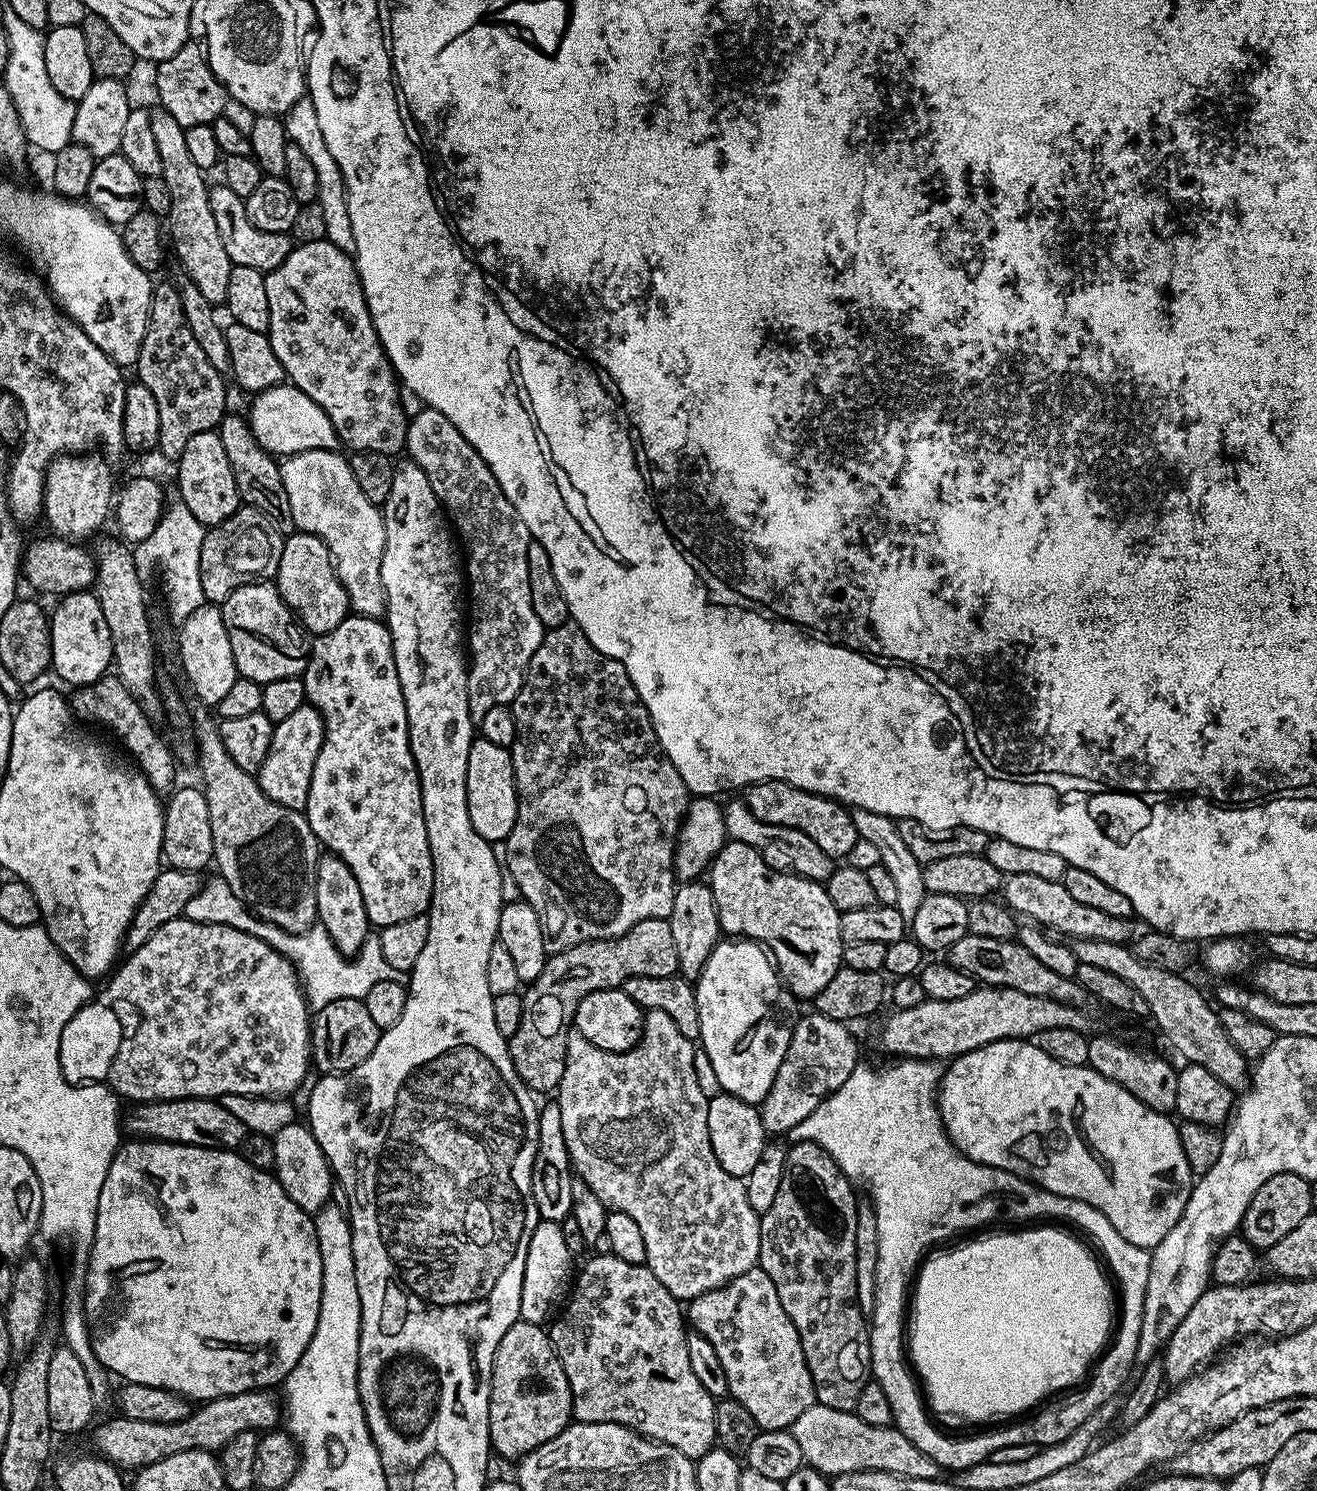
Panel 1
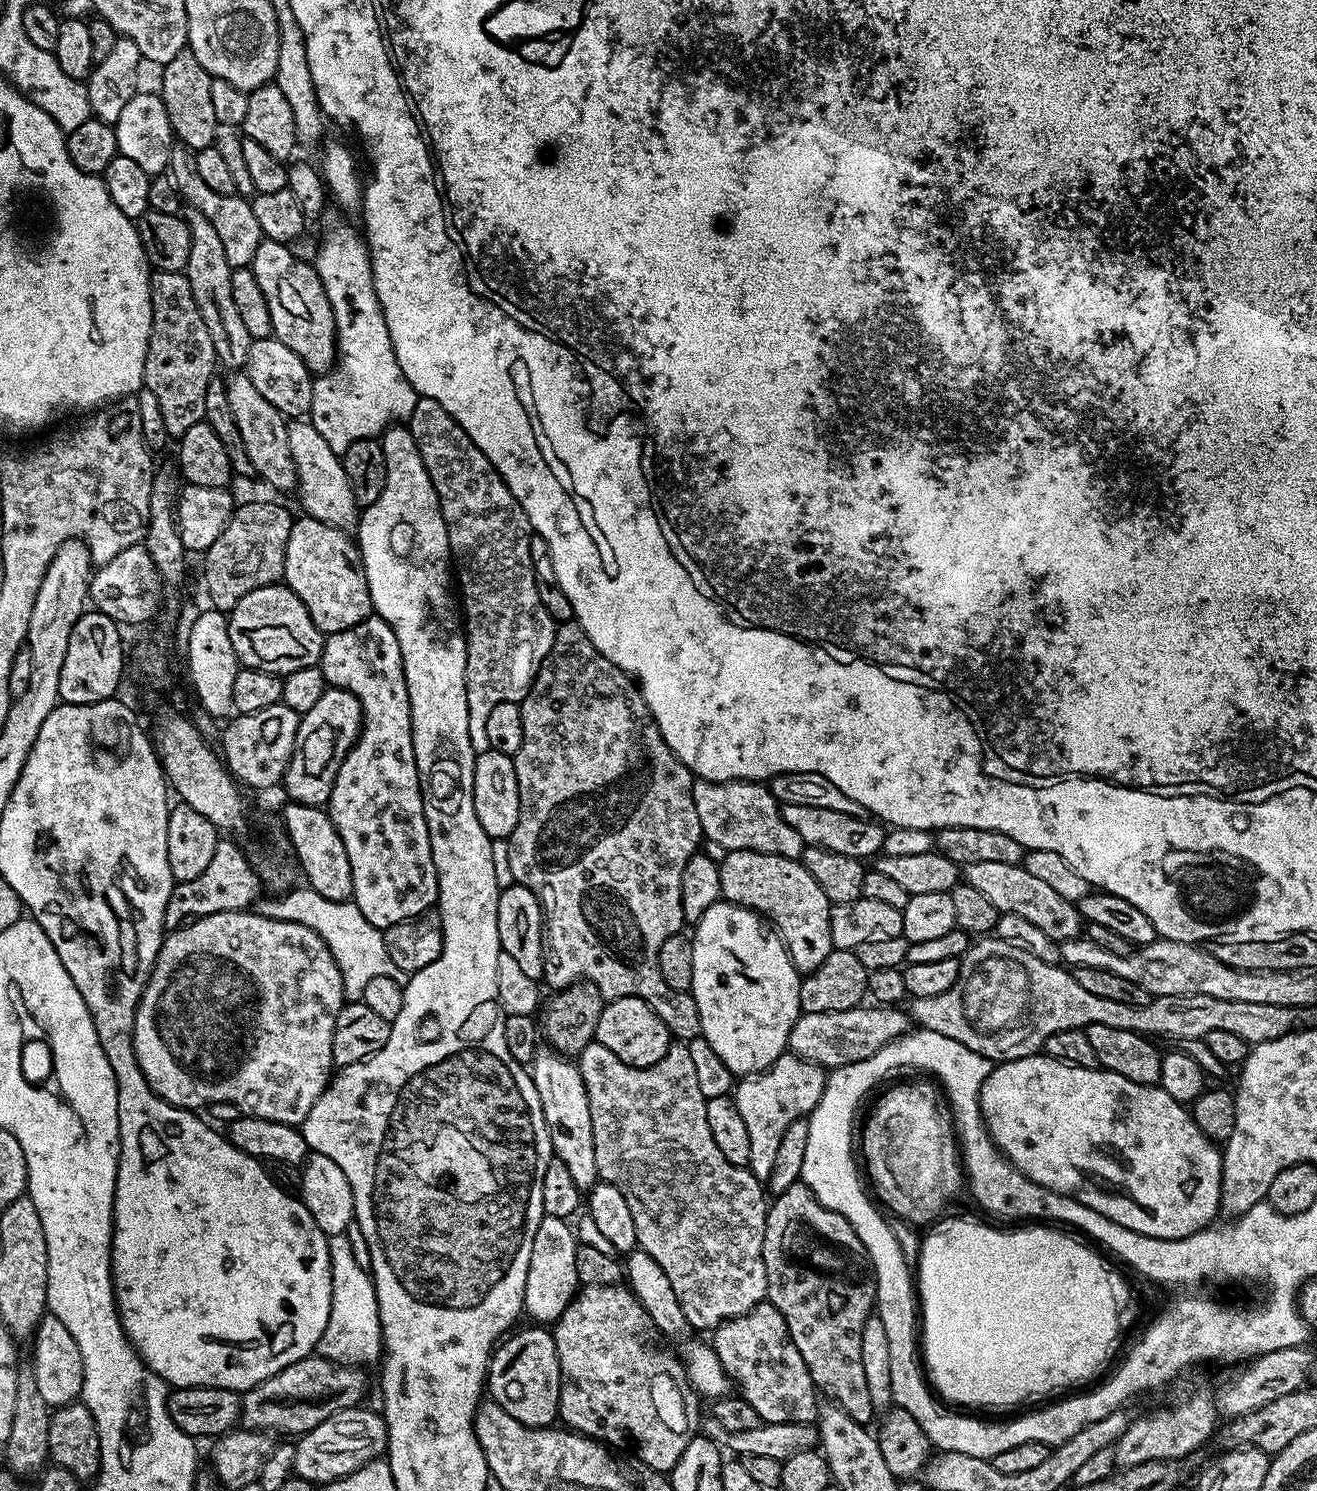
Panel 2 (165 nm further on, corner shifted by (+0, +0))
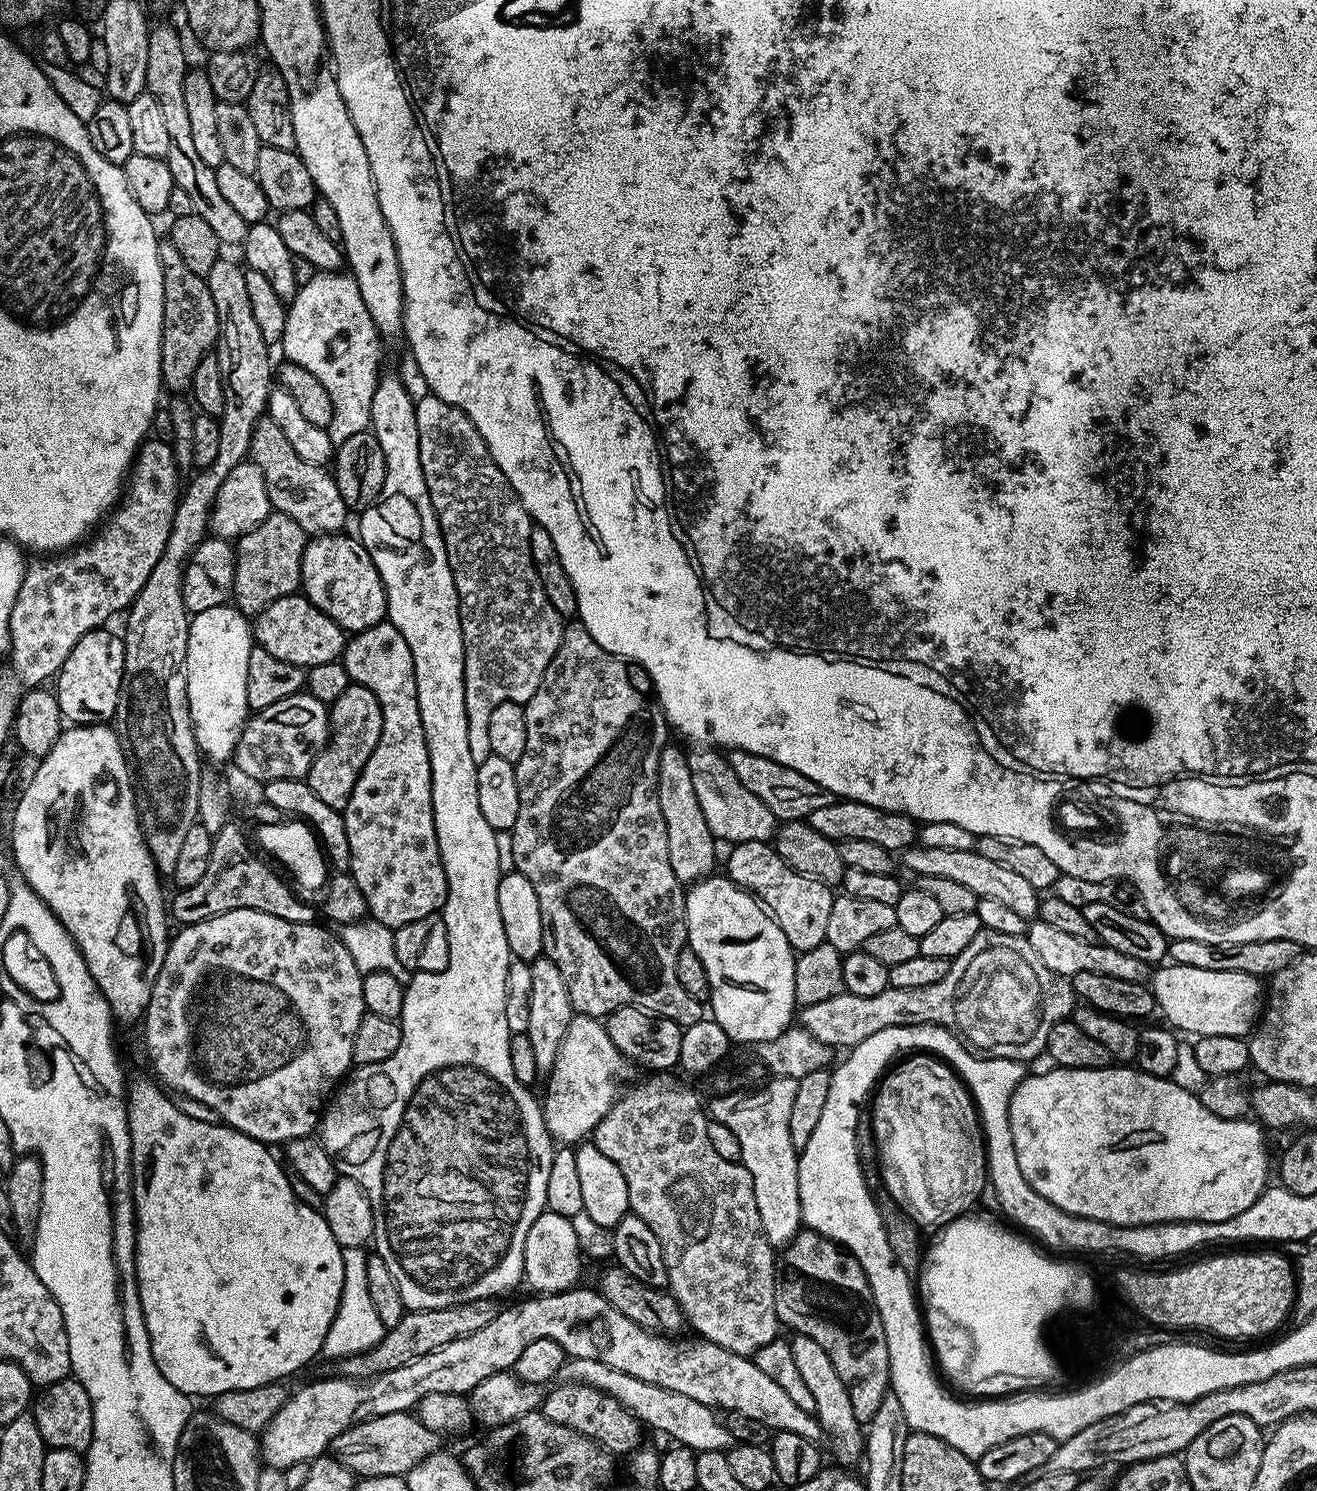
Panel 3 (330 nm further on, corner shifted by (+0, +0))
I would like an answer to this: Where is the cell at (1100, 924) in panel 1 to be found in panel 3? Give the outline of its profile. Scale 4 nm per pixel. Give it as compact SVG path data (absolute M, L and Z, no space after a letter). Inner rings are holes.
M913 846L903 849L898 860L899 863L900 860L904 863L906 871L912 872L913 877L950 878L961 886L974 890L977 898L994 898L997 902L1010 906L1010 910L1022 914L1024 920L1031 921L1039 913L1041 897L1038 895L1038 889L1030 886L1030 882L1026 882L1022 874L1009 870L999 862L993 862L991 858L982 858L982 854L975 850L930 850Z

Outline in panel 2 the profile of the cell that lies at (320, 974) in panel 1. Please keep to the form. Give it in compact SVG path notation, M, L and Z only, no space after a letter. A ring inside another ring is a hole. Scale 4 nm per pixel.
M296 886L291 890L277 895L272 900L257 899L254 911L262 918L274 918L282 922L298 922L310 930L314 930L326 942L338 970L342 974L344 995L349 1001L356 1002L361 999L366 985L373 978L394 978L394 982L403 985L406 973L394 966L390 954L386 950L384 933L375 928L366 918L362 918L362 910L352 900L331 900L322 898L318 890L307 886Z

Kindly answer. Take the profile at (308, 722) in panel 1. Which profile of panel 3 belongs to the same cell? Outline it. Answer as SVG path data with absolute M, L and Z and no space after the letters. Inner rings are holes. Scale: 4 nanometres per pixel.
M349 683L346 694L330 705L328 713L330 735L323 750L314 758L307 774L310 790L326 802L335 812L343 813L346 802L350 802L350 794L354 784L358 782L358 774L362 774L362 766L370 762L370 754L374 754L374 746L378 746L384 715L382 706L370 690L361 684Z

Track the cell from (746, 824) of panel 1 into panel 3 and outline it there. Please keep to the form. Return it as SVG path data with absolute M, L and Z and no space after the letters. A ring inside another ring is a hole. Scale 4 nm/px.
M716 750L696 751L700 752L687 753L690 778L694 782L694 794L698 794L698 806L702 806L702 815L706 817L706 826L710 826L712 835L717 840L729 840L733 845L771 841L776 835L778 821L770 806L738 782L738 774L734 774L729 766L727 755Z

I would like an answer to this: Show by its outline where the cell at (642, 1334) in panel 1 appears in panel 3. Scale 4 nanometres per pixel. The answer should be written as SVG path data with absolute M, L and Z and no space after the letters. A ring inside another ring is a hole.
M564 1382L559 1386L561 1388L549 1391L545 1395L542 1411L546 1418L568 1426L570 1430L576 1430L578 1434L586 1434L613 1454L631 1454L641 1447L642 1425L634 1414L630 1414L630 1410L622 1406L622 1402L618 1402L602 1390L591 1388L588 1384Z

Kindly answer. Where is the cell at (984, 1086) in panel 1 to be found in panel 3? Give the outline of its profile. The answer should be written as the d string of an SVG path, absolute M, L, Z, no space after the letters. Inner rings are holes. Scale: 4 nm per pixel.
M1052 1066L1049 1069L1049 1072L1040 1072L1037 1076L1025 1075L1014 1090L1010 1098L1010 1134L1014 1138L1014 1154L1018 1158L1018 1167L1022 1169L1022 1178L1026 1178L1028 1185L1042 1194L1042 1198L1054 1202L1058 1210L1122 1228L1130 1228L1134 1224L1169 1224L1175 1220L1201 1220L1217 1224L1242 1214L1242 1210L1250 1210L1250 1206L1254 1206L1257 1198L1269 1187L1268 1144L1264 1141L1266 1132L1255 1119L1218 1118L1218 1114L1210 1114L1210 1110L1202 1106L1199 1095L1182 1089L1170 1078L1151 1076L1135 1066L1109 1066L1098 1070Z

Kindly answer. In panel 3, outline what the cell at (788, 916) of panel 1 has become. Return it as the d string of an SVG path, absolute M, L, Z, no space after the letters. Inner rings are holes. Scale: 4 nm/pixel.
M768 842L732 845L726 868L728 879L744 891L752 893L776 919L778 926L782 926L793 950L802 953L825 943L826 922L830 919L830 906L834 899L833 889L829 885L798 874L790 866L786 866L775 847Z

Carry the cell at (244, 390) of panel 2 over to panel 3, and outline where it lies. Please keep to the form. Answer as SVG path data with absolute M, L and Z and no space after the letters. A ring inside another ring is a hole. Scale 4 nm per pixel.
M267 414L261 416L254 426L248 454L266 478L266 494L275 511L294 518L294 522L298 522L309 537L331 536L343 529L340 527L347 522L350 510L342 494L338 494L335 475L319 464L298 458L286 434L282 434L280 427Z

